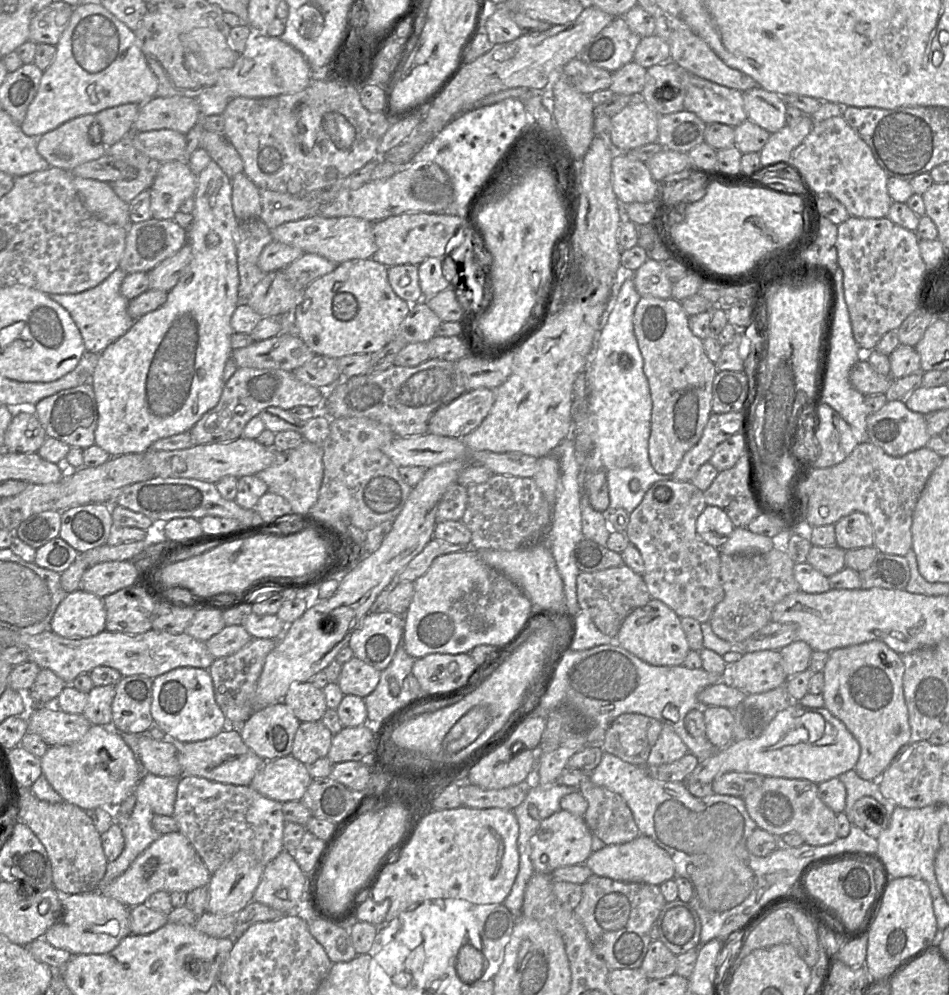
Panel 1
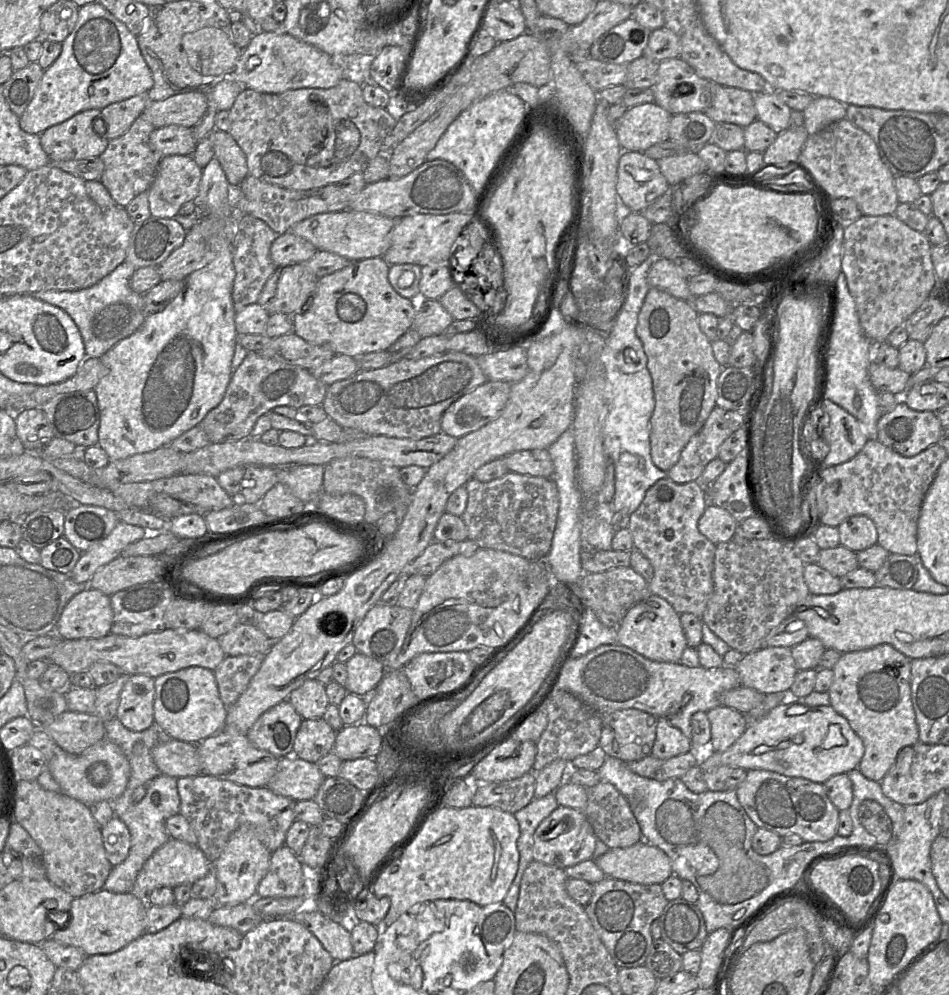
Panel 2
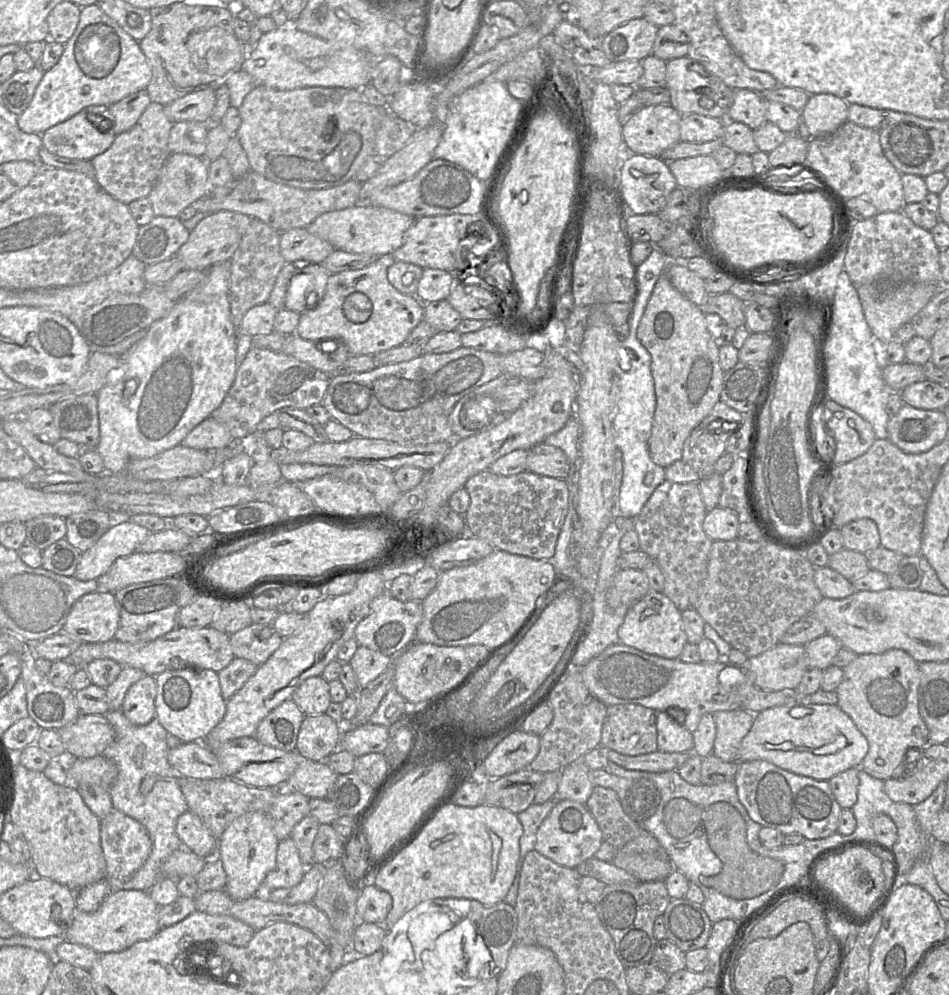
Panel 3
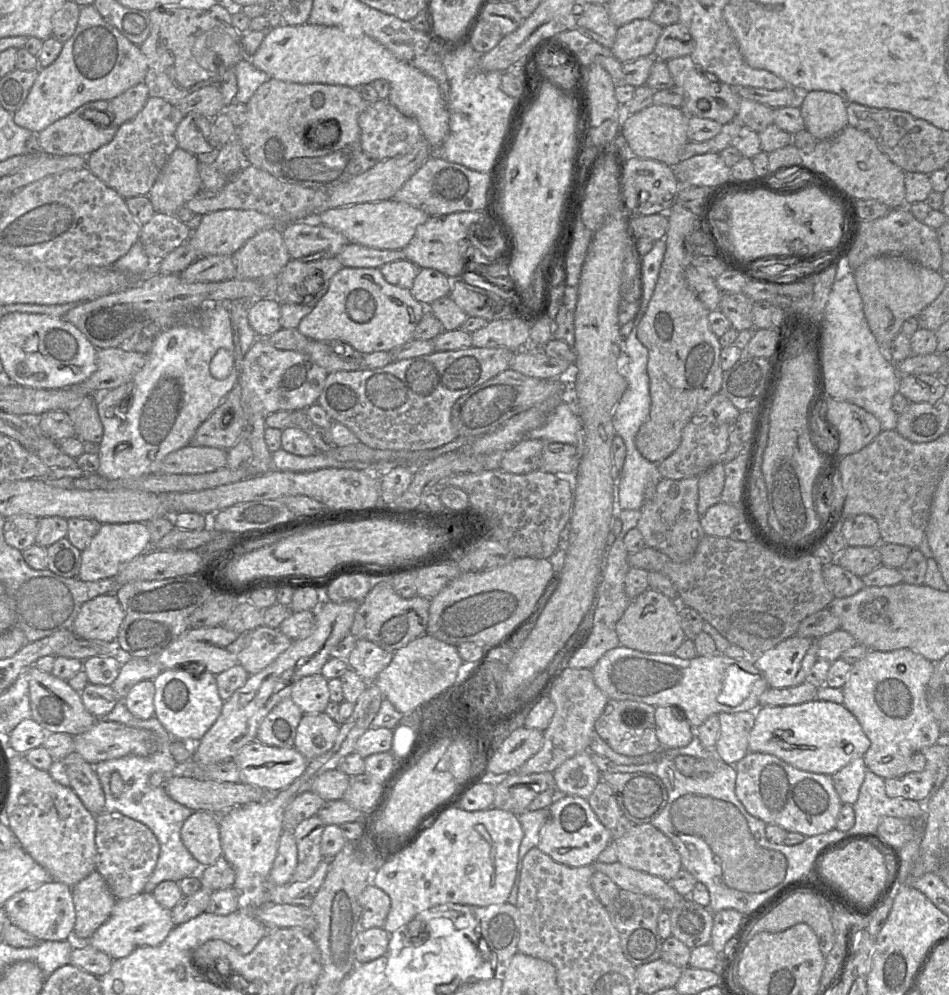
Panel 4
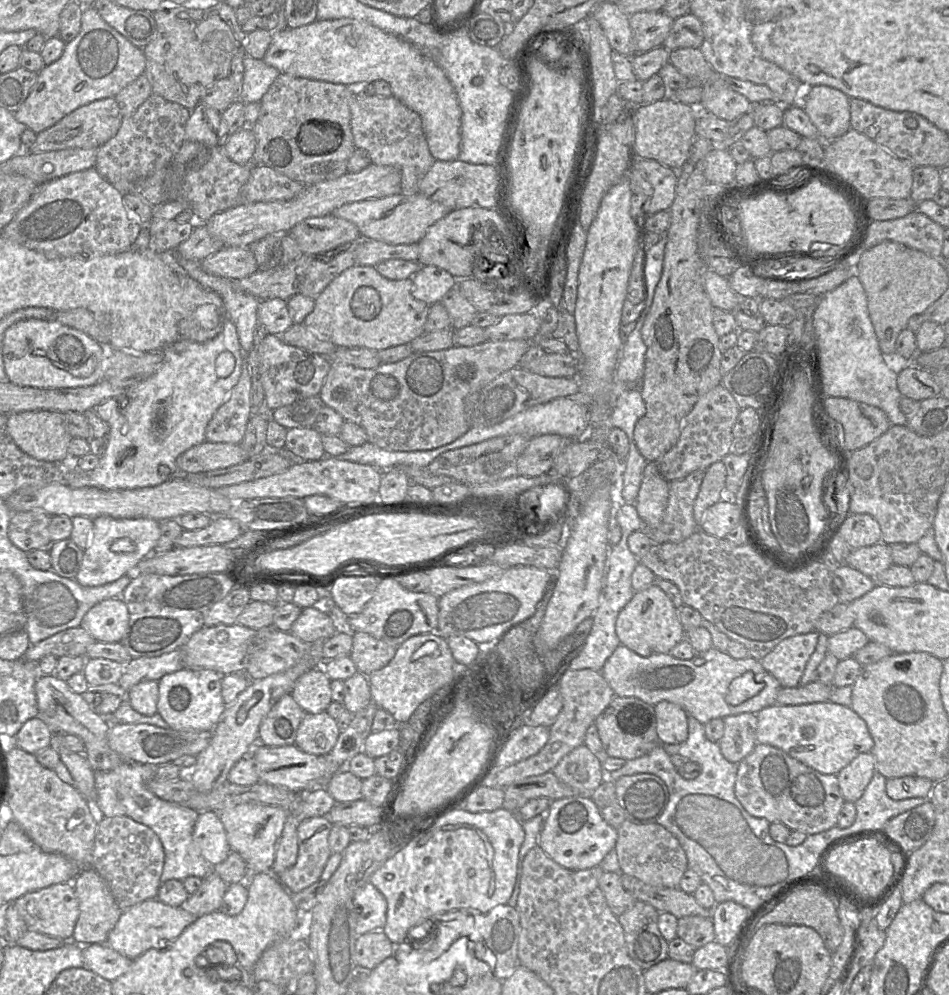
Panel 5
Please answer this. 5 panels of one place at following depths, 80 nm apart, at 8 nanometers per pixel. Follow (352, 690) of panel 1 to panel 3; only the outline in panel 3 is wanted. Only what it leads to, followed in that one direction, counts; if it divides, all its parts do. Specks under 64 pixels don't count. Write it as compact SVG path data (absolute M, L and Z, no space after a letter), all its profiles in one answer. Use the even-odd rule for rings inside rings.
M359 645L349 664L352 667L360 688L382 674L391 663L391 658L380 652Z

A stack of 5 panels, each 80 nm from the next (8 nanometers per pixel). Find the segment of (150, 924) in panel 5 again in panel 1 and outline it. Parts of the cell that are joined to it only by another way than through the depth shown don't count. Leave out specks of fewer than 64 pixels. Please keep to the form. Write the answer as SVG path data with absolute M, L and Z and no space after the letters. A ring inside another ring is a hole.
M99 891L62 895L62 908L63 916L46 931L43 938L55 948L67 950L72 955L108 953L116 948L123 938L131 934L130 908Z

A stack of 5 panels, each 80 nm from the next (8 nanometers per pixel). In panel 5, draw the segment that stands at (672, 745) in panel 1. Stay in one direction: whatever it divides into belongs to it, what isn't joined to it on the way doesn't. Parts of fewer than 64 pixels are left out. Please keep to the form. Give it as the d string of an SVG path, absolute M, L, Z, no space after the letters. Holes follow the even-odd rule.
M661 701L654 705L656 730L662 744L678 744L688 737L686 711L677 704Z

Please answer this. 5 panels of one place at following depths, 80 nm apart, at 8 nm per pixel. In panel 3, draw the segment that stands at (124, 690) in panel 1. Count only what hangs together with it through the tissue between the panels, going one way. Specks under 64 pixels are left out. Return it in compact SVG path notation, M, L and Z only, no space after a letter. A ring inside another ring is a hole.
M145 675L128 689L121 711L134 725L149 723L155 718L157 686L154 676Z

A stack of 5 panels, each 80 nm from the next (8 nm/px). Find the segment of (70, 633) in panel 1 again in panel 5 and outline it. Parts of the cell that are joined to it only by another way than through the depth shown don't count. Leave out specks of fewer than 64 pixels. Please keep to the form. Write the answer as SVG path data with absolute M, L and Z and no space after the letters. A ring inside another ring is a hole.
M110 598L94 605L83 617L81 626L99 642L120 642L128 624L129 611L121 598Z

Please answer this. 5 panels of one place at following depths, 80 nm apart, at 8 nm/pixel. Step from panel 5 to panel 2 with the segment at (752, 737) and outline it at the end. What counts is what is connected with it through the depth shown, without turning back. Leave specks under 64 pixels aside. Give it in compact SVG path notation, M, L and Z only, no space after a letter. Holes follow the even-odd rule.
M723 705L707 711L711 726L711 740L708 750L721 752L728 749L746 730L745 714Z

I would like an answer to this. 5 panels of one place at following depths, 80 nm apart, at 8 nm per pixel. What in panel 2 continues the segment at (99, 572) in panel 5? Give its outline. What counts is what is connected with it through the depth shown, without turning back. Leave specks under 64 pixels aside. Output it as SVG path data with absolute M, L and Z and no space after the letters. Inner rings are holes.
M119 521L105 539L81 554L69 575L76 583L88 583L100 567L119 557L129 544L143 539L146 532L142 527Z

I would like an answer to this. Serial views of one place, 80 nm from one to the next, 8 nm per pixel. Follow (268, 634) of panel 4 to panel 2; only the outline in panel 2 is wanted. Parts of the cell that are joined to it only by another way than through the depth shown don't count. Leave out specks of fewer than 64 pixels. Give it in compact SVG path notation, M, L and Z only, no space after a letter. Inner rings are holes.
M240 623L217 640L226 656L266 654L273 643L257 626Z

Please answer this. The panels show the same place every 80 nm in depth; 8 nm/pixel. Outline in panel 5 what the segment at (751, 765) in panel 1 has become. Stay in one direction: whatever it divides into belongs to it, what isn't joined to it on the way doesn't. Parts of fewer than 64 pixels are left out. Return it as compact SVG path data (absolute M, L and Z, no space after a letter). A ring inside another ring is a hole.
M833 702L773 704L757 714L756 741L781 749L822 774L837 775L857 755L872 751L874 740L865 721L849 706Z

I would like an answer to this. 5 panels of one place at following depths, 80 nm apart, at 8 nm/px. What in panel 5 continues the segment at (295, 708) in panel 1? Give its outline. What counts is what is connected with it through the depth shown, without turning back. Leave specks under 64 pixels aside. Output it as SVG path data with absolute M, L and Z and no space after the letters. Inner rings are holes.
M318 666L301 675L290 694L306 713L321 713L332 702L330 683L330 678Z

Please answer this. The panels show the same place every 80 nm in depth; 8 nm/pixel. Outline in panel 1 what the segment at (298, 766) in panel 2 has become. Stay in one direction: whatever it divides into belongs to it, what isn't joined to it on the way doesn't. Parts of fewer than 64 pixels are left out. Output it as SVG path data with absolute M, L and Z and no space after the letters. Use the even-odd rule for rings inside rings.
M288 755L264 761L249 786L269 799L285 803L300 801L312 780L307 765Z

